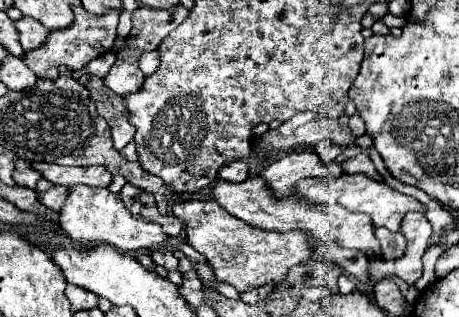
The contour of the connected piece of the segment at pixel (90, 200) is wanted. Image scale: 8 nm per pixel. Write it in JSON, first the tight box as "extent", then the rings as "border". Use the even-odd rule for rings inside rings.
{"extent":[59,187,167,253],"border":[[[71,187],[71,193],[59,213],[59,225],[71,237],[71,241],[81,247],[95,247],[95,243],[107,243],[121,253],[135,253],[139,249],[159,249],[167,241],[167,235],[157,223],[143,223],[131,219],[131,213],[125,209],[119,193],[111,193],[109,189],[101,187]]]}

